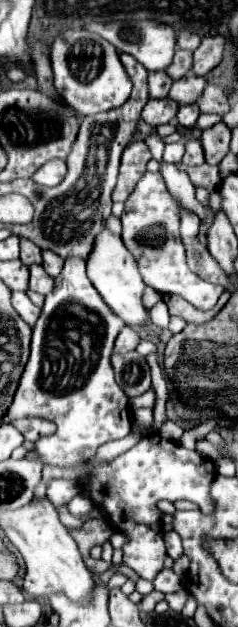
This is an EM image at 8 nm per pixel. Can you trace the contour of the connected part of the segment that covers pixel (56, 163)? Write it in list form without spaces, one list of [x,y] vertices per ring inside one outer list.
[[[50,159],[32,175],[32,181],[44,187],[56,187],[58,183],[62,183],[64,177],[66,177],[66,161]]]

